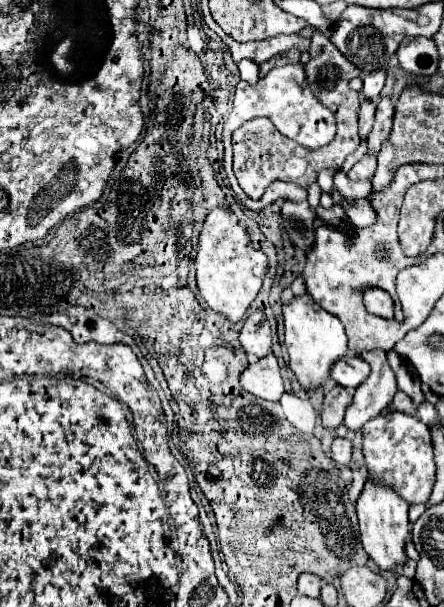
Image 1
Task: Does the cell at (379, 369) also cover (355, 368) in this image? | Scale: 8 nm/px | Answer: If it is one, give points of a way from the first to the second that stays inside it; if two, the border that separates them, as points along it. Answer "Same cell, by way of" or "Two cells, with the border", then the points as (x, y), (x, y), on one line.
Two cells, with the border (352, 393), (355, 392), (356, 387), (359, 387), (362, 381), (368, 378), (370, 372), (370, 366), (359, 354)

